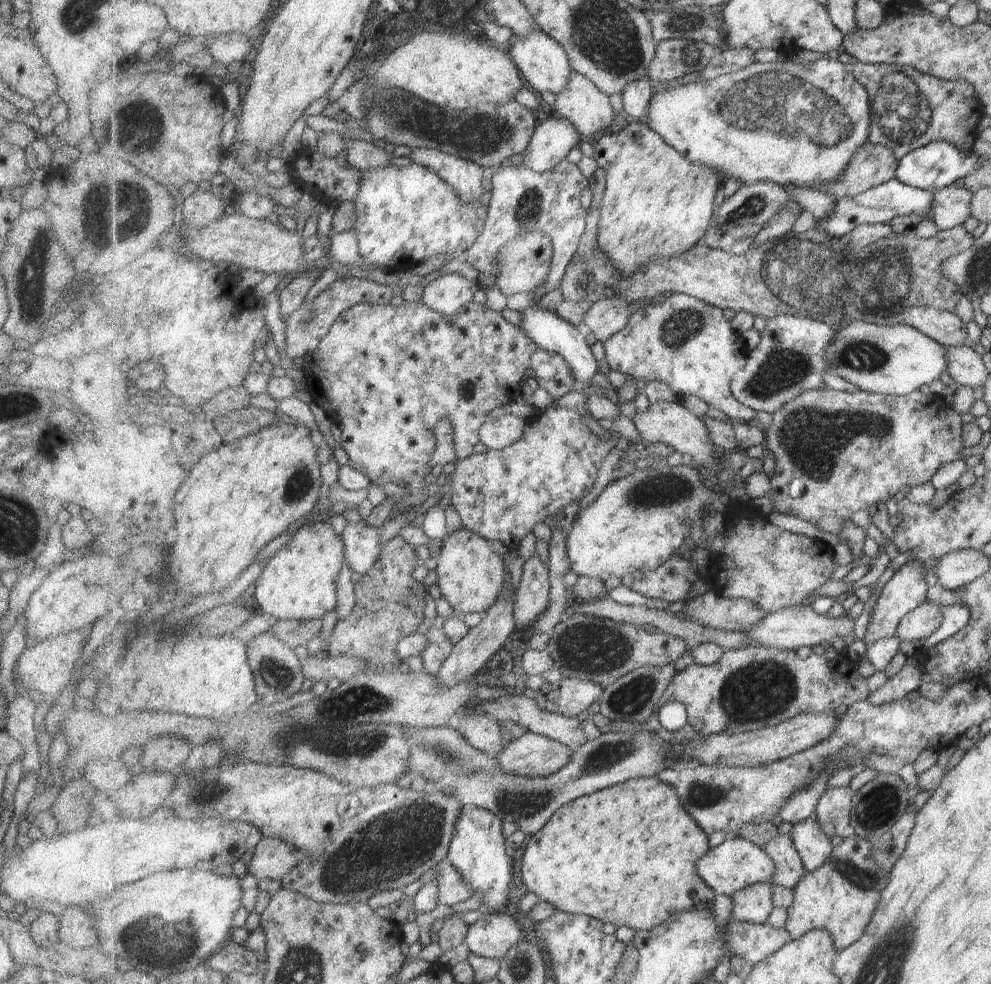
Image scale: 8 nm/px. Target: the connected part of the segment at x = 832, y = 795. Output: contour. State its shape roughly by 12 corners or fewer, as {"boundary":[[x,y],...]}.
{"boundary":[[826,790],[815,817],[827,837],[854,835],[854,794]]}

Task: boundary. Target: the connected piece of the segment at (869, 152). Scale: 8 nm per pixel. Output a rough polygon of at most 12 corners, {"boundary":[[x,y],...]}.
{"boundary":[[869,142],[839,182],[820,190],[839,199],[896,179],[895,154]]}

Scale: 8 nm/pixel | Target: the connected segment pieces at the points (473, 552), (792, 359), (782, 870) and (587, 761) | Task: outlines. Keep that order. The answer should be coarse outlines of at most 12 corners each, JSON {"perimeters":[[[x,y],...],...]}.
{"perimeters":[[[464,527],[445,538],[436,572],[461,616],[490,611],[504,558]],[[810,317],[768,320],[731,382],[773,415],[823,390],[838,332]],[[789,835],[762,847],[778,866],[774,885],[795,890],[808,873]],[[454,724],[405,725],[413,777],[530,837],[563,806],[690,764],[648,729],[556,774],[503,772]]]}

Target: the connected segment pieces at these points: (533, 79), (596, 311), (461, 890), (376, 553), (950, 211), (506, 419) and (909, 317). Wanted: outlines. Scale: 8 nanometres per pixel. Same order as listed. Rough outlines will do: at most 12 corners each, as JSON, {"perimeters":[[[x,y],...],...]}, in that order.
{"perimeters":[[[542,30],[510,55],[539,96],[567,90],[574,66]],[[613,297],[593,303],[584,330],[604,344],[627,328],[631,303]],[[448,858],[437,867],[439,905],[451,908],[473,897]],[[348,524],[345,563],[357,577],[379,562],[380,530]],[[951,185],[935,190],[928,219],[938,231],[971,216],[971,192]],[[526,418],[490,419],[480,442],[501,450],[523,439]],[[927,306],[891,316],[865,316],[867,323],[910,325],[943,347],[966,344],[966,324]]]}

